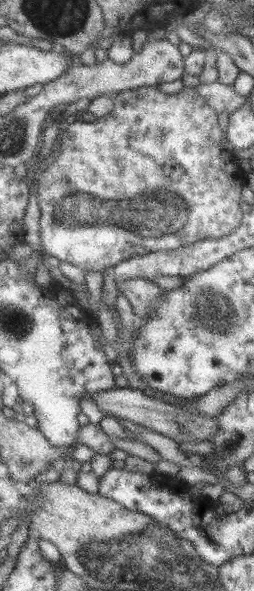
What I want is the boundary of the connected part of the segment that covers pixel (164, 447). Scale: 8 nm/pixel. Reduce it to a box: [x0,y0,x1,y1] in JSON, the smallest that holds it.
[103,412,190,467]

